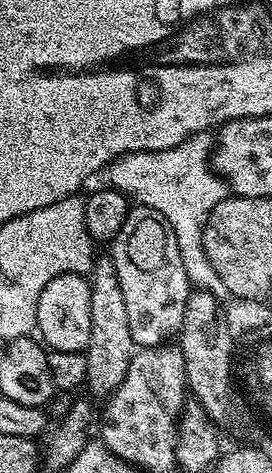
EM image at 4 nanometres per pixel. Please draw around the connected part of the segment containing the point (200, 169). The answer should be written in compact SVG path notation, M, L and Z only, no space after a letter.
M197 132L183 143L170 147L167 151L137 153L133 156L119 157L106 170L109 187L122 192L135 205L156 210L164 214L172 234L176 234L176 246L180 246L180 262L188 274L191 285L197 291L207 292L222 298L227 295L220 274L212 270L212 262L204 254L202 235L208 222L208 214L228 195L228 185L211 164L215 135L209 132Z

